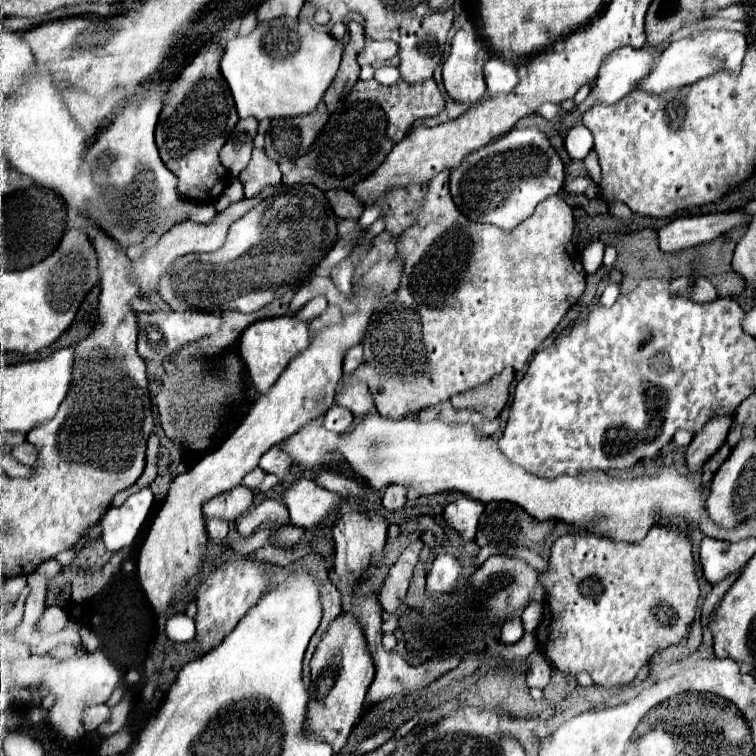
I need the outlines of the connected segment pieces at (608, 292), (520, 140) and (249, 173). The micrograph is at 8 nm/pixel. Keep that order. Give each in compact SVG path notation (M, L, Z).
M610 282L610 284L604 288L604 292L602 292L602 296L600 296L600 302L602 302L604 306L612 306L612 304L616 302L618 294L620 294L620 284L618 284L618 282Z
M538 126L514 128L492 144L472 152L450 174L450 194L458 210L476 222L488 222L512 230L524 222L536 206L562 190L564 164L548 136Z
M254 148L248 166L240 172L238 178L244 184L246 198L254 198L262 190L266 190L266 188L280 186L280 170L278 170L278 164L272 162L264 154L264 150L258 150L258 148Z

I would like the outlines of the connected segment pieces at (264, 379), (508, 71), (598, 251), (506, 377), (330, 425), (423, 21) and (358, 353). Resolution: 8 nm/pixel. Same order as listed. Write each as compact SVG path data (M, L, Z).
M278 316L278 318L266 318L254 322L250 328L244 330L238 346L238 354L248 370L248 376L252 384L264 394L274 386L274 382L280 378L288 362L300 354L310 344L310 330L308 324L294 316Z
M492 56L484 64L484 78L486 78L486 86L488 86L490 96L508 94L518 84L516 66L510 64L510 62L506 62L500 56Z
M594 240L590 242L584 252L582 252L582 266L588 274L594 274L600 266L602 266L602 258L604 258L604 248L606 244L600 242L600 240Z
M508 366L502 370L502 374L498 374L490 382L484 382L464 394L458 394L450 402L456 408L472 408L484 414L486 418L496 418L508 402L512 380L514 380L514 368Z
M332 406L326 414L324 414L324 426L332 432L346 432L350 430L354 422L354 414L346 408L340 408L340 406Z
M434 12L430 16L416 16L410 20L402 20L400 24L400 42L398 42L398 70L400 78L406 82L418 82L418 80L428 80L434 72L434 68L442 60L444 44L446 44L446 34L452 28L454 12Z
M354 346L354 348L350 348L348 352L346 352L346 356L344 356L344 372L352 372L352 370L356 370L364 360L364 354L362 354L362 346Z

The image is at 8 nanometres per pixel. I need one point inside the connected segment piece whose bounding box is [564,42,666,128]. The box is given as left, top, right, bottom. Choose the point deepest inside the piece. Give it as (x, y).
(624, 68)

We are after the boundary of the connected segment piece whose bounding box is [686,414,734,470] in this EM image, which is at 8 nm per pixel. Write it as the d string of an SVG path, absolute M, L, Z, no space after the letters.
M716 414L702 426L702 430L694 436L694 440L686 452L686 462L688 462L690 470L696 470L698 466L702 466L726 442L732 422L734 422L732 414L728 414L728 416Z

